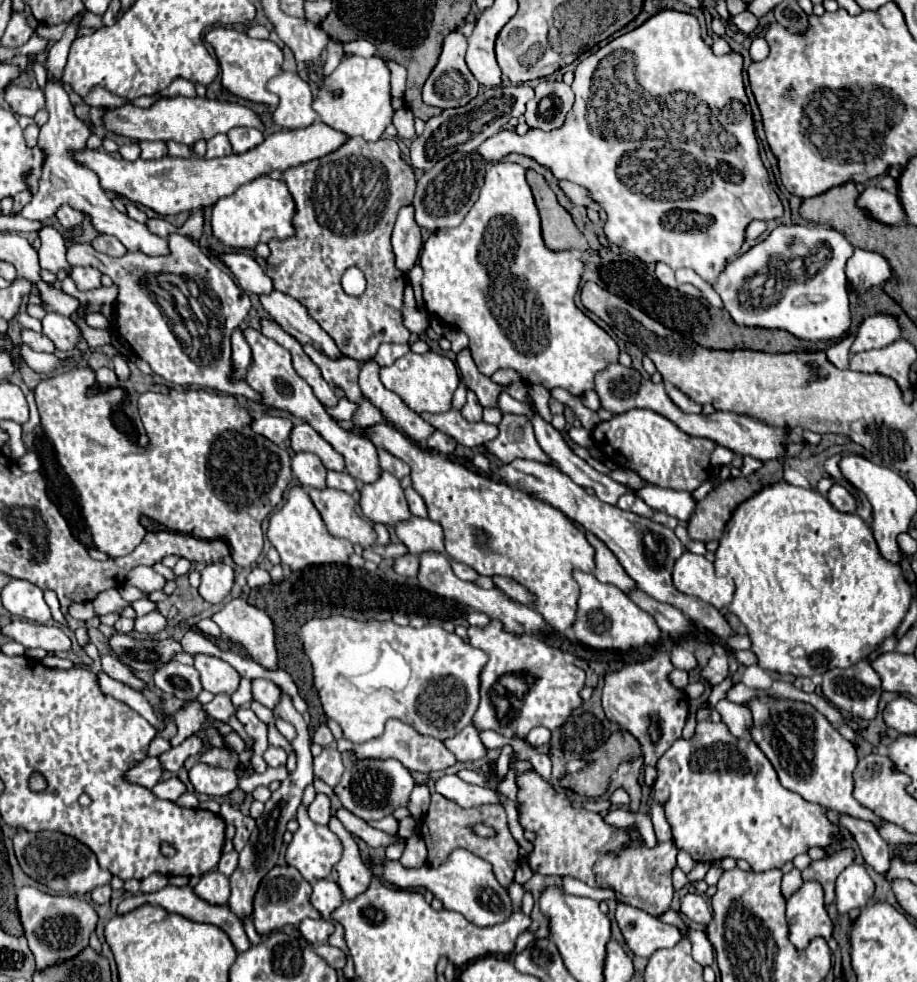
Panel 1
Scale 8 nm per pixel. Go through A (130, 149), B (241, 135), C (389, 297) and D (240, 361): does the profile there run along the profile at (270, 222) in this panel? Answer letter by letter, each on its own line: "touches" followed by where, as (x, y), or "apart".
A: apart
B: apart
C: touches (292, 215)
D: apart

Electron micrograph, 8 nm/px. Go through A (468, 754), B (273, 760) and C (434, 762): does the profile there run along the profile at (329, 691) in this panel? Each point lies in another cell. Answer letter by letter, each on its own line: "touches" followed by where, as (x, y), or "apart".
A: touches (457, 732)
B: apart
C: touches (406, 724)

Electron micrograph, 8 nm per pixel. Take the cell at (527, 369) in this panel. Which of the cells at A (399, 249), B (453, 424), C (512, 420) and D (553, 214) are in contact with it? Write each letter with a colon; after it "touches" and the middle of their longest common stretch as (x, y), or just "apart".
A: touches (419, 251)
B: apart
C: apart
D: touches (540, 221)

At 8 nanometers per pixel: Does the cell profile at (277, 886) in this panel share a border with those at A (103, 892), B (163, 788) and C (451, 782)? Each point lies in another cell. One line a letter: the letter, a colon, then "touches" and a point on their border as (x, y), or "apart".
A: apart
B: apart
C: apart

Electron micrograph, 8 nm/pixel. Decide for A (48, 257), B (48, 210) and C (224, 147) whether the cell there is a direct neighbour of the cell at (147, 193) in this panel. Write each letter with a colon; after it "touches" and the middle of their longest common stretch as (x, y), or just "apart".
A: apart
B: touches (92, 170)
C: touches (219, 156)

